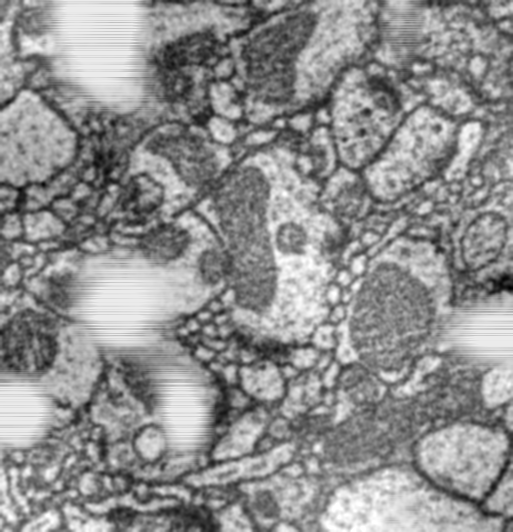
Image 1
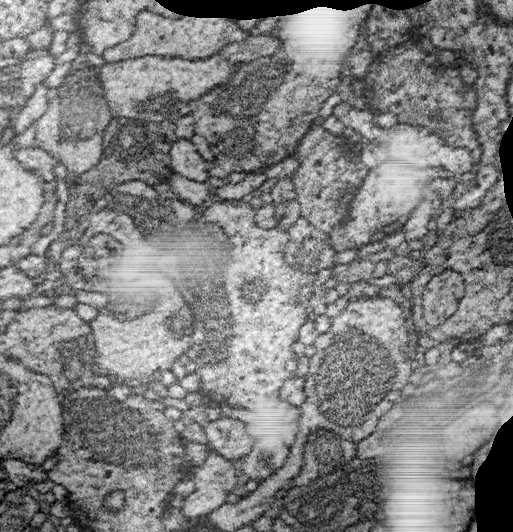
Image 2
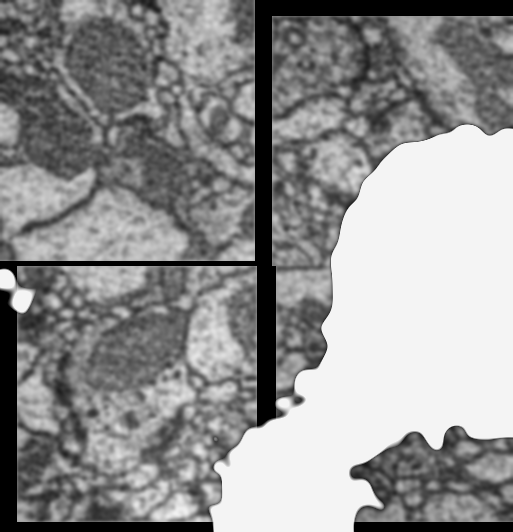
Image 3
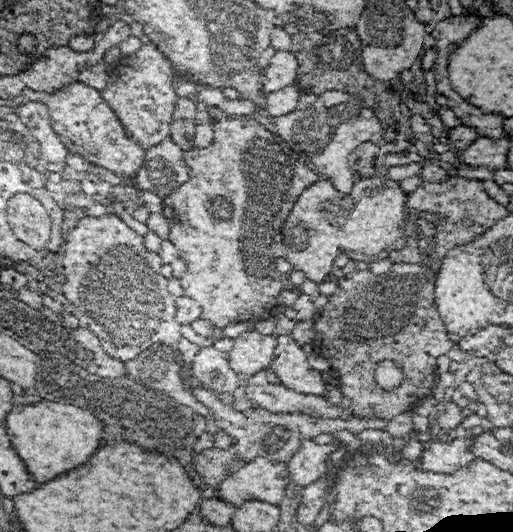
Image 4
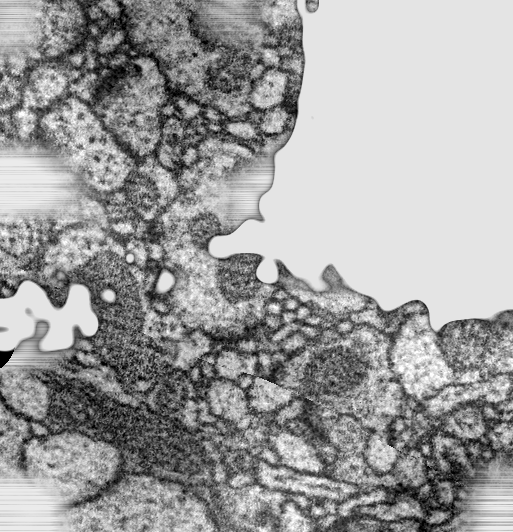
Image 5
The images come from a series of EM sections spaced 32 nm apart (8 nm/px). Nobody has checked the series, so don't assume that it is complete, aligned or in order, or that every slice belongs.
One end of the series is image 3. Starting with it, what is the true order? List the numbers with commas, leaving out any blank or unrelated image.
3, 2, 4, 1, 5

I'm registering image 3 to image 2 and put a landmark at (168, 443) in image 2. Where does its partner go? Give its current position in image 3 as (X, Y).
(78, 364)

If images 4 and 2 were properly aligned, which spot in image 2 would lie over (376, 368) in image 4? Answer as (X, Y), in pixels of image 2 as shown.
(126, 494)

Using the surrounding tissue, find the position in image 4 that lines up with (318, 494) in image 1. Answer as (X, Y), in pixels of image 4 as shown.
(202, 467)

